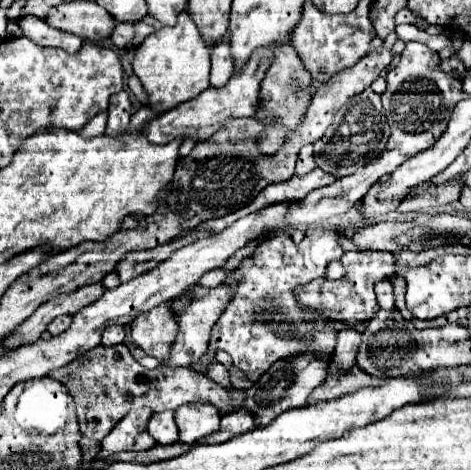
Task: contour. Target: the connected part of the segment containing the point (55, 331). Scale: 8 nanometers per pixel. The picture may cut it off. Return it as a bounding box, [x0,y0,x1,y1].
[47,315,73,335]

